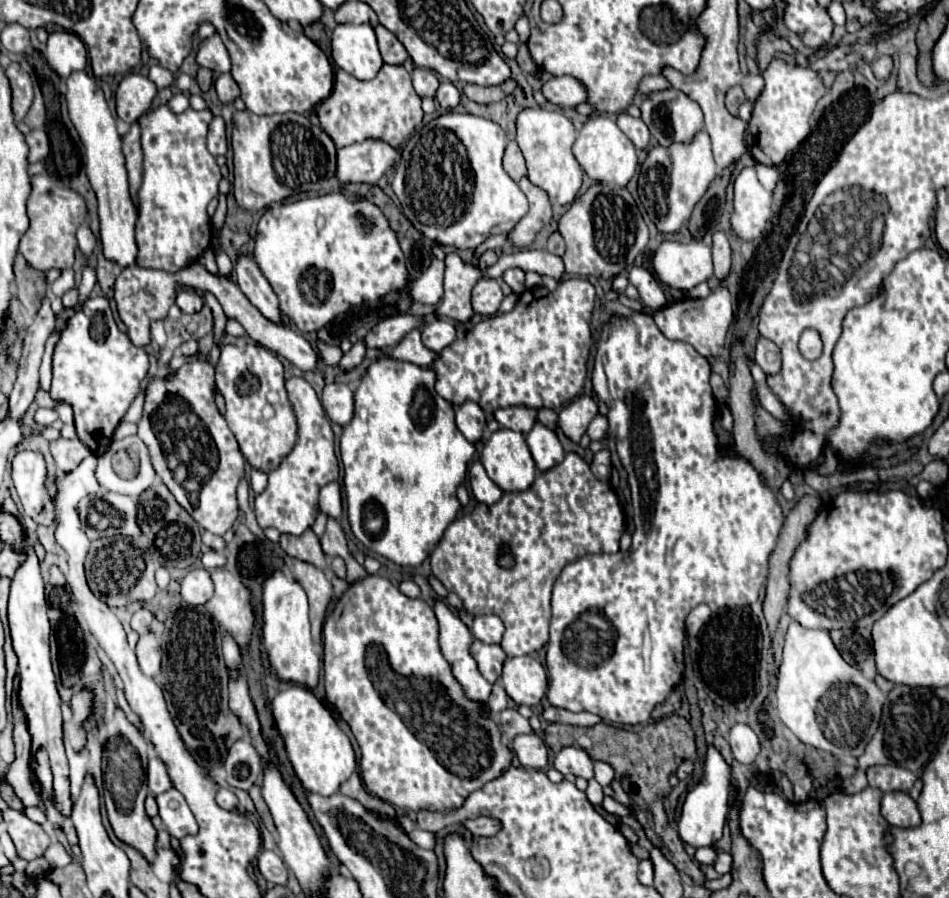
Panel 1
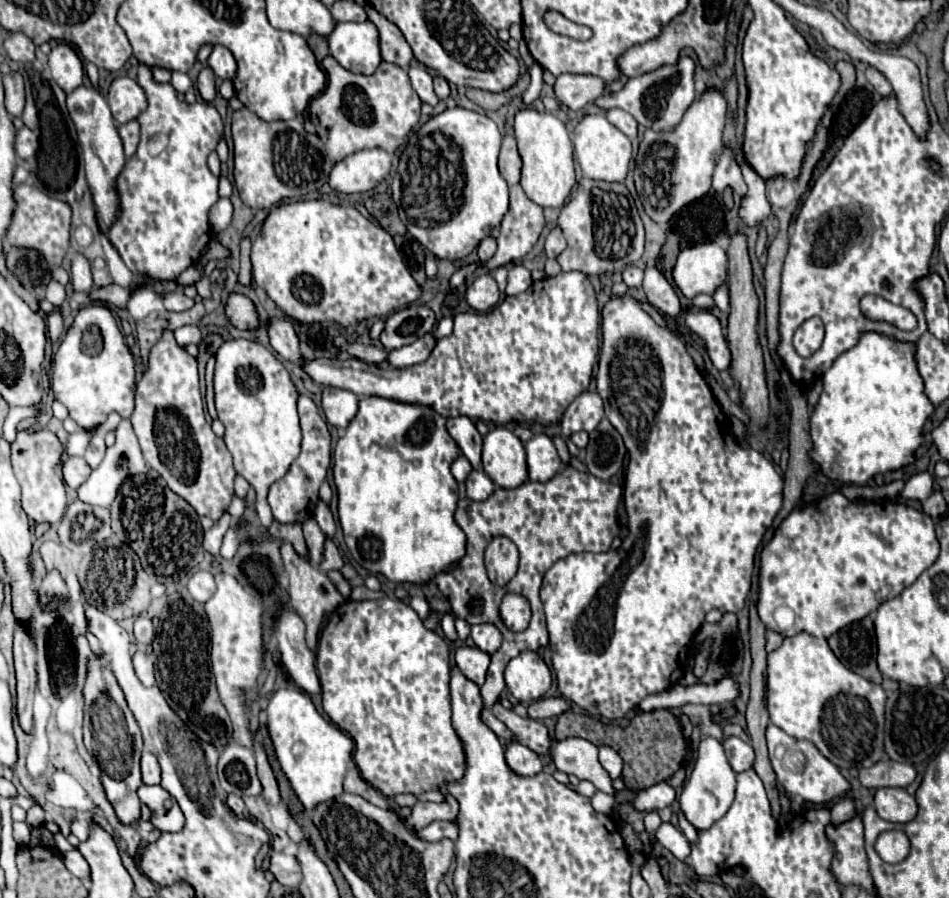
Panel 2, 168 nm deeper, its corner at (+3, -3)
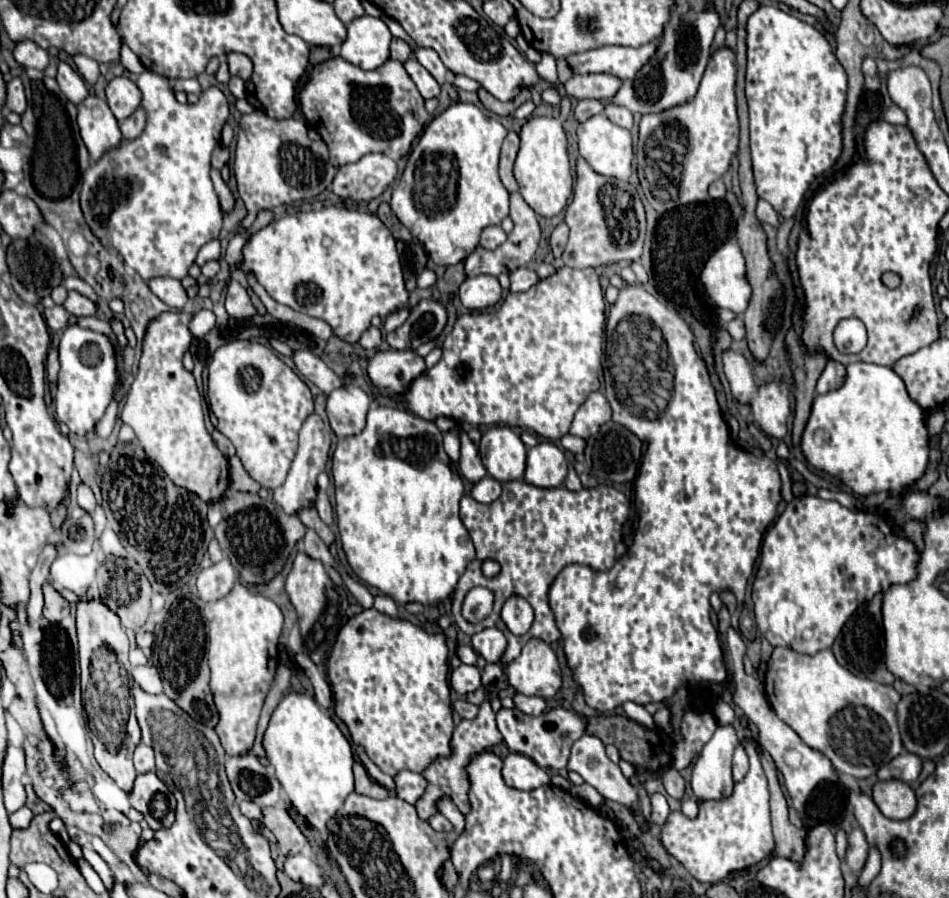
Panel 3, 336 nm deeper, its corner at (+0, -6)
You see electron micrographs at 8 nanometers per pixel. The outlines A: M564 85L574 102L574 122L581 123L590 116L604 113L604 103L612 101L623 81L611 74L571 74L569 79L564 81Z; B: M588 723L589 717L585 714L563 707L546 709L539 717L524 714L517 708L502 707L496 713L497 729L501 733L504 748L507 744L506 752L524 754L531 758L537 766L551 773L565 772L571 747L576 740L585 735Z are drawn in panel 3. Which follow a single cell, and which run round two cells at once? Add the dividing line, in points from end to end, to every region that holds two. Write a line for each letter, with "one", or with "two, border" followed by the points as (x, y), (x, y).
A: two, border (574, 102), (584, 98), (593, 98), (604, 102)
B: one

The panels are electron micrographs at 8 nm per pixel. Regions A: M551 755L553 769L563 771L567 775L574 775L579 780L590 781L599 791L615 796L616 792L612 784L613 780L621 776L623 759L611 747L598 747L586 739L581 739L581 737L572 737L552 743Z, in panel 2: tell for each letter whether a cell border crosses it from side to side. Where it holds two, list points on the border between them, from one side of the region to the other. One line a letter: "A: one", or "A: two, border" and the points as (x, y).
A: two, border (599, 747), (598, 761), (613, 779)

